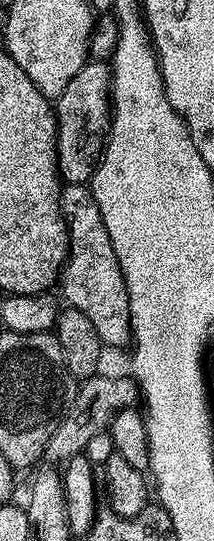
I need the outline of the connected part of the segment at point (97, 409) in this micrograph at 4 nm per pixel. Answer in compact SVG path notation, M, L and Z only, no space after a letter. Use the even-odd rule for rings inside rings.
M96 373L95 377L86 379L76 389L75 398L71 401L67 415L61 420L61 424L57 424L57 432L53 432L47 445L45 458L46 461L51 461L48 463L66 464L73 456L84 453L89 439L104 433L110 427L111 417L118 410L130 410L140 401L141 395L139 387L135 385L134 377L110 378L103 373Z

